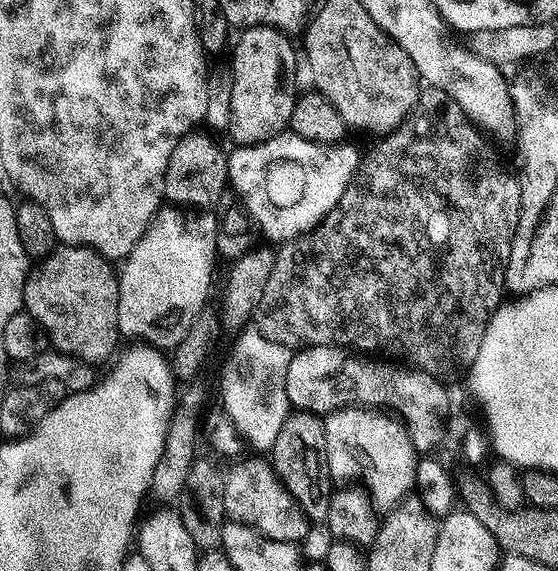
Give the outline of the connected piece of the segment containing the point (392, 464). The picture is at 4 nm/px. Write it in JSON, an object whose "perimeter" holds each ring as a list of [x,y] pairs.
{"perimeter":[[[354,406],[328,413],[324,422],[327,466],[334,481],[360,482],[378,510],[392,508],[414,491],[419,453],[409,437],[409,429],[396,415],[368,406]]]}

